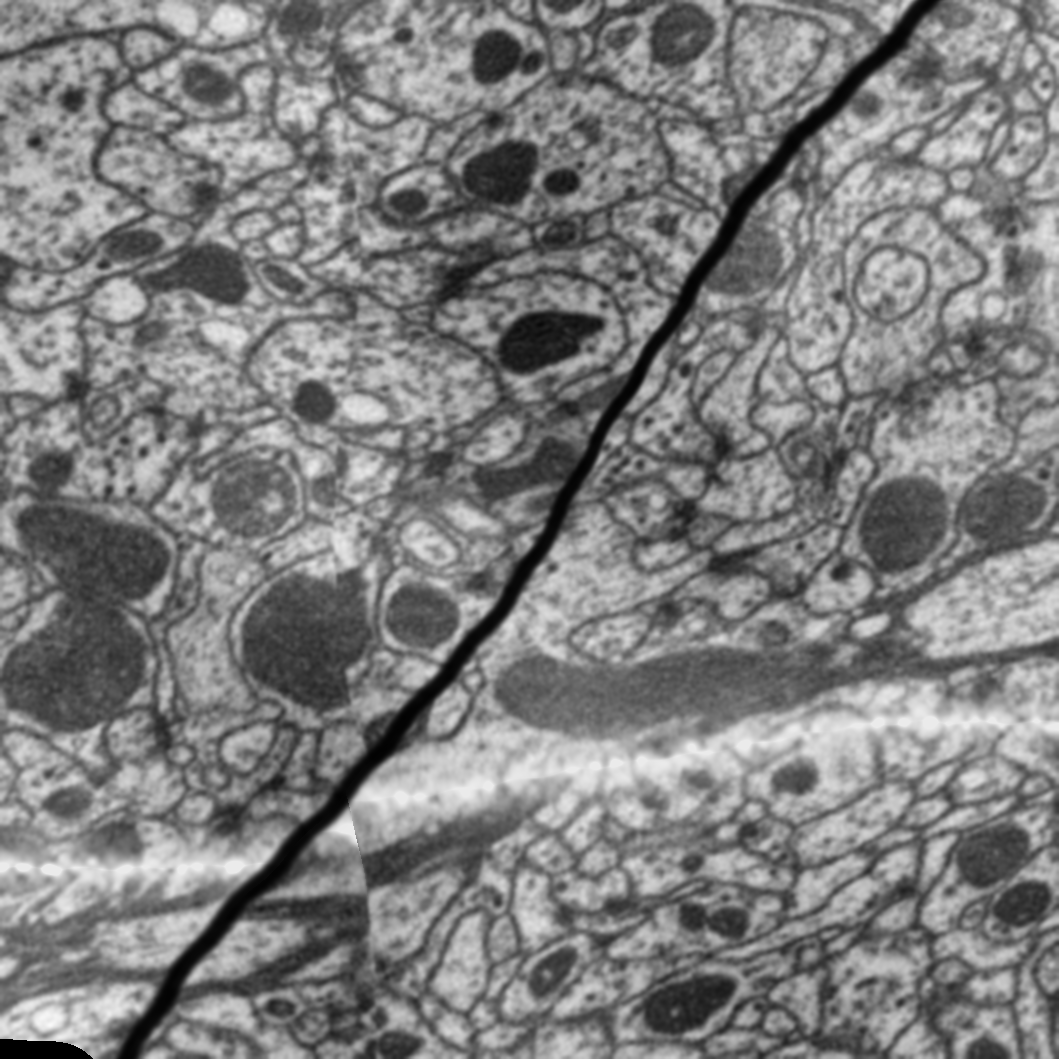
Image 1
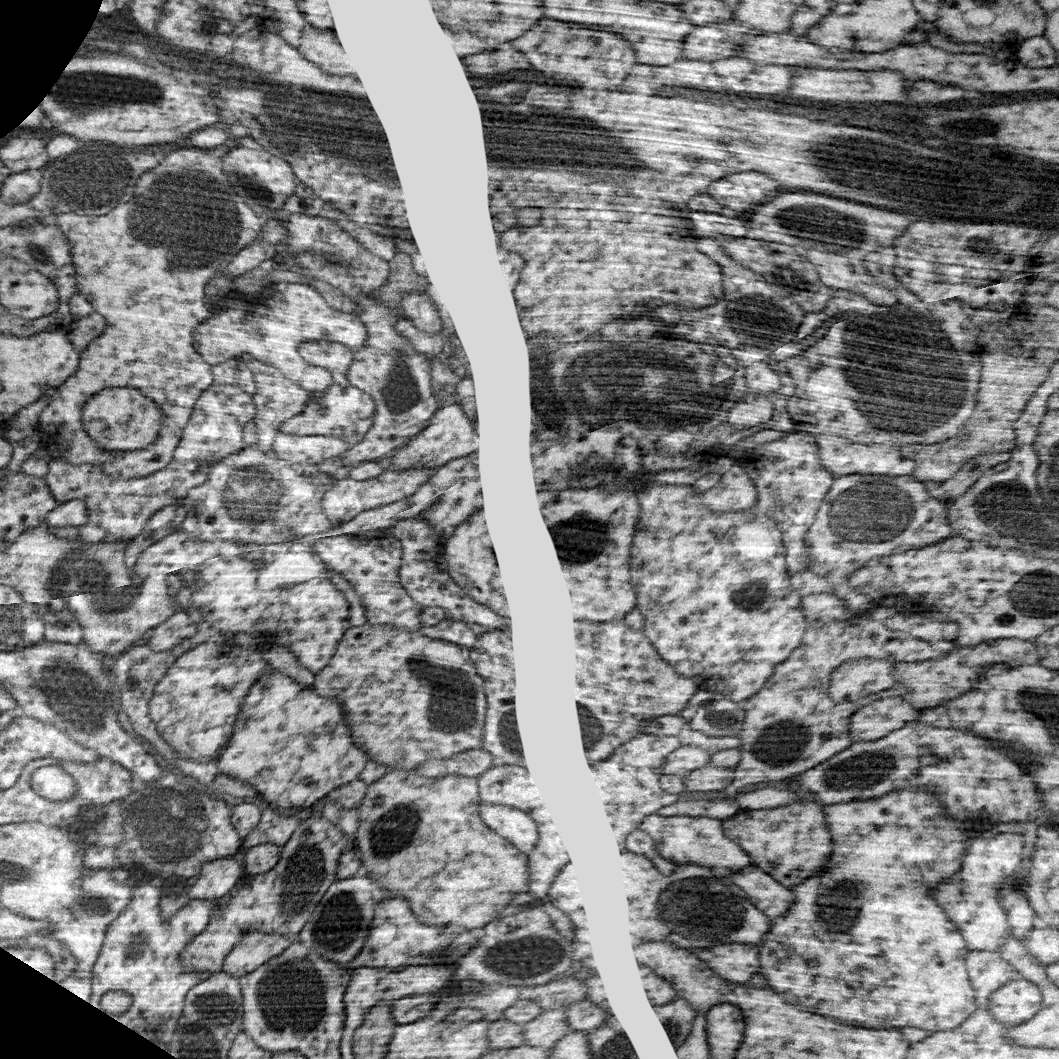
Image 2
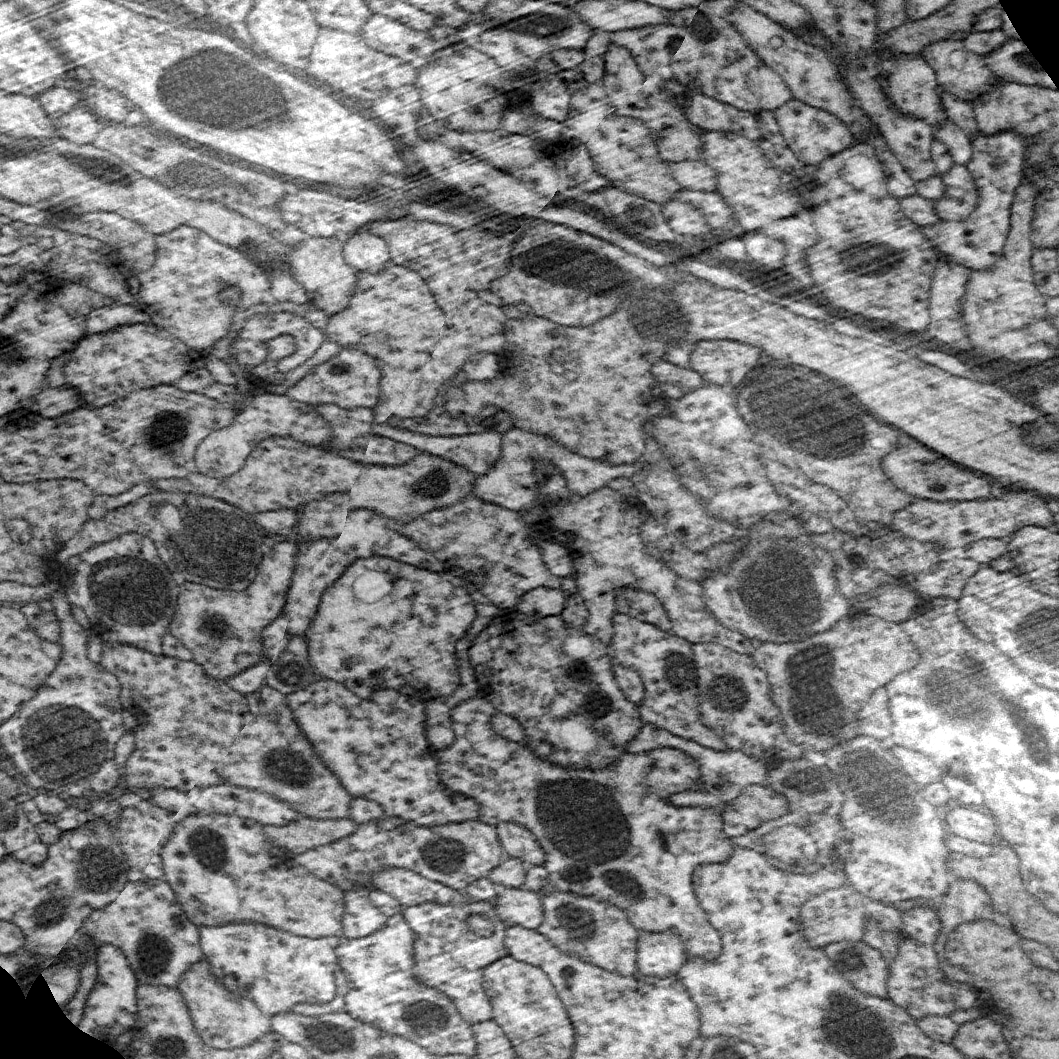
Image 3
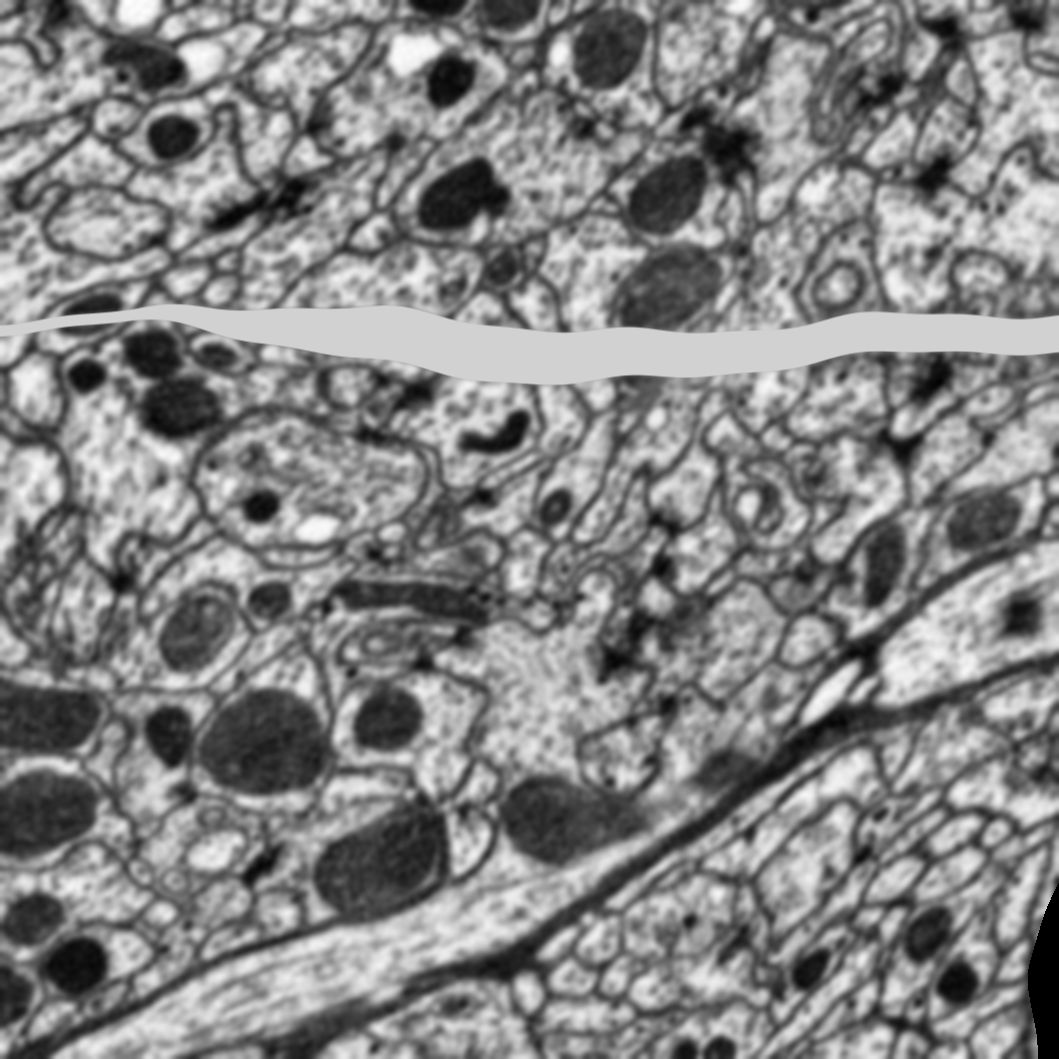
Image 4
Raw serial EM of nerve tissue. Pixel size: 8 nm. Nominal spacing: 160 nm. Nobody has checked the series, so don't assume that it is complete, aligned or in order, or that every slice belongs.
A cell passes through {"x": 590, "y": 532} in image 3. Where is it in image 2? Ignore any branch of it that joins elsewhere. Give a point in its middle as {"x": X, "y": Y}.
{"x": 839, "y": 455}

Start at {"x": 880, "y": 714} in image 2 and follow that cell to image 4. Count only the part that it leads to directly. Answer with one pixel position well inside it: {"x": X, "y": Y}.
{"x": 34, "y": 385}

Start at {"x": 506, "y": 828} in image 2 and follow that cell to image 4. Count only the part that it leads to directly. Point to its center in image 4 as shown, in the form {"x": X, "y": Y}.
{"x": 305, "y": 158}

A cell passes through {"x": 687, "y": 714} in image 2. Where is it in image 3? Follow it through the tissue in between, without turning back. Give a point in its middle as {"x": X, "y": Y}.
{"x": 518, "y": 842}

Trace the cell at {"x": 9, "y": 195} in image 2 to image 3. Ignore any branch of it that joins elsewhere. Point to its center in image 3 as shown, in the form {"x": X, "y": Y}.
{"x": 78, "y": 124}

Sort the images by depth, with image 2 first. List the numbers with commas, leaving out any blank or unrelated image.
2, 1, 4, 3

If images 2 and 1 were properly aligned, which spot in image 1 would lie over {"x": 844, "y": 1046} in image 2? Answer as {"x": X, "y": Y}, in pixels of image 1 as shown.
{"x": 24, "y": 5}

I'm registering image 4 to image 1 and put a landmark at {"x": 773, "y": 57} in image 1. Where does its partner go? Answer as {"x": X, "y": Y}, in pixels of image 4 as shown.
{"x": 688, "y": 60}

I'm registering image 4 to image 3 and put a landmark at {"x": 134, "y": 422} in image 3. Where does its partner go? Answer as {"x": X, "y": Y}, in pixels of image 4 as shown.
{"x": 783, "y": 309}

